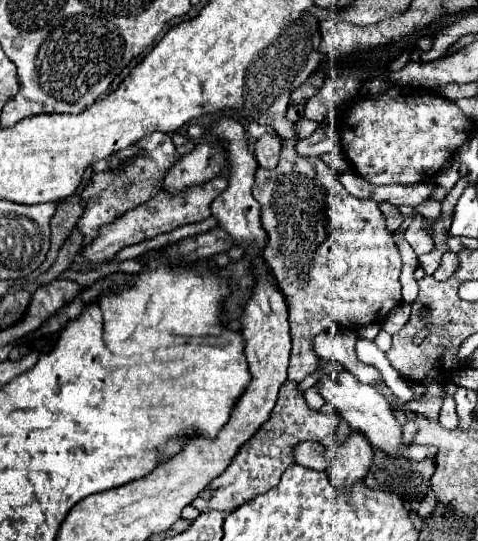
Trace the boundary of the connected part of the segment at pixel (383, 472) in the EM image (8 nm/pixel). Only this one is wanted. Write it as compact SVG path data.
M375 449L371 469L365 477L365 485L395 491L401 493L405 501L413 501L425 497L433 471L435 463L429 459L409 461L403 457L389 457L385 455L385 451Z

